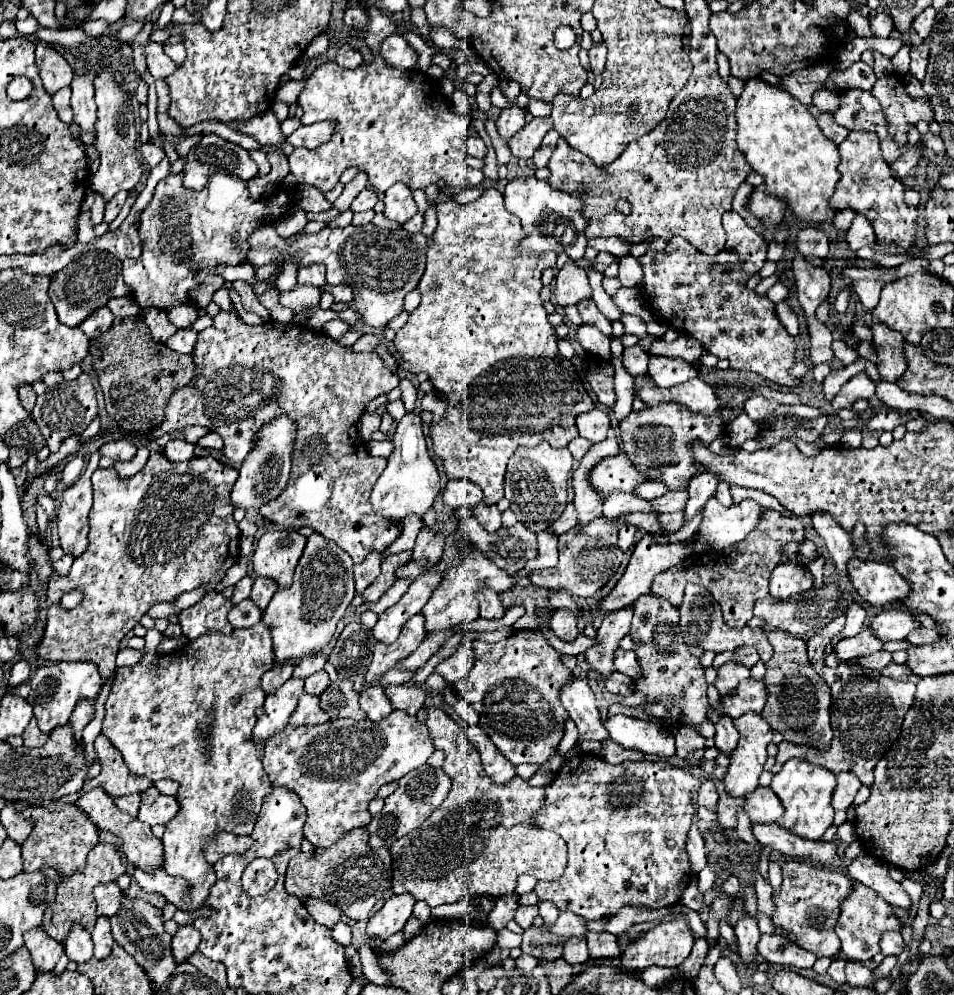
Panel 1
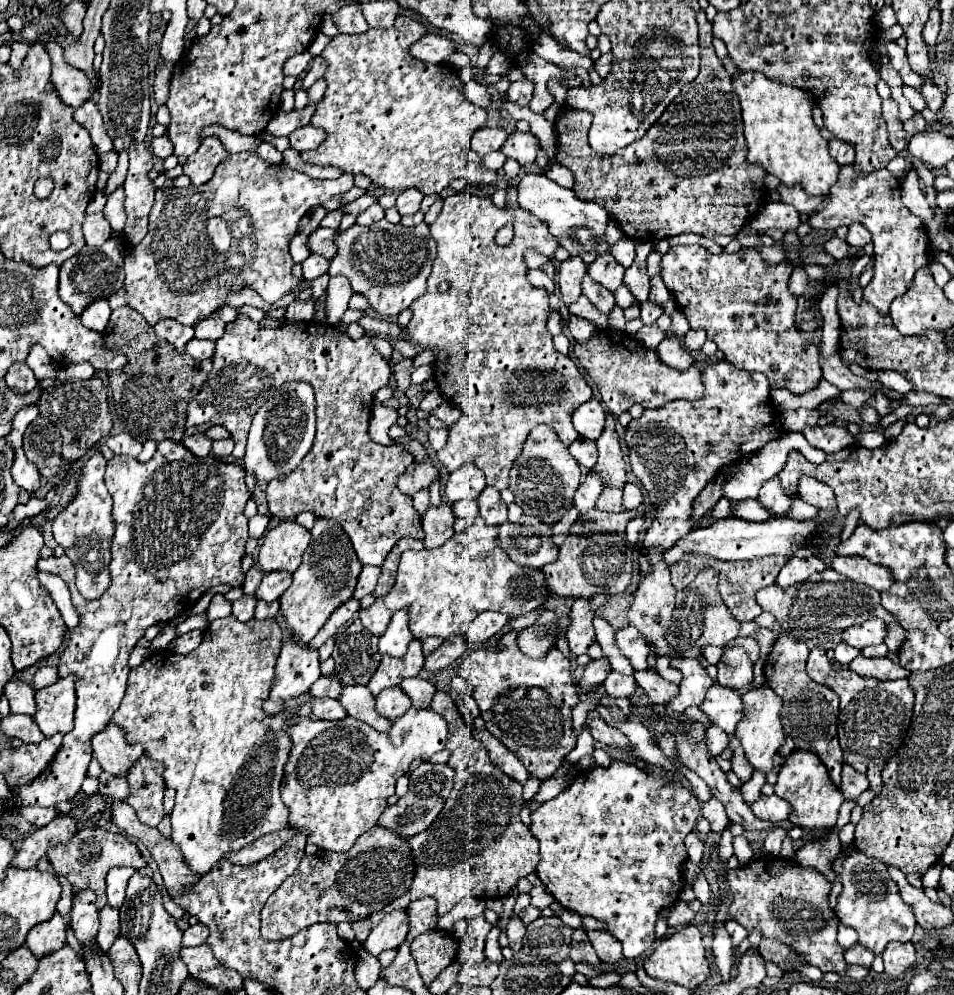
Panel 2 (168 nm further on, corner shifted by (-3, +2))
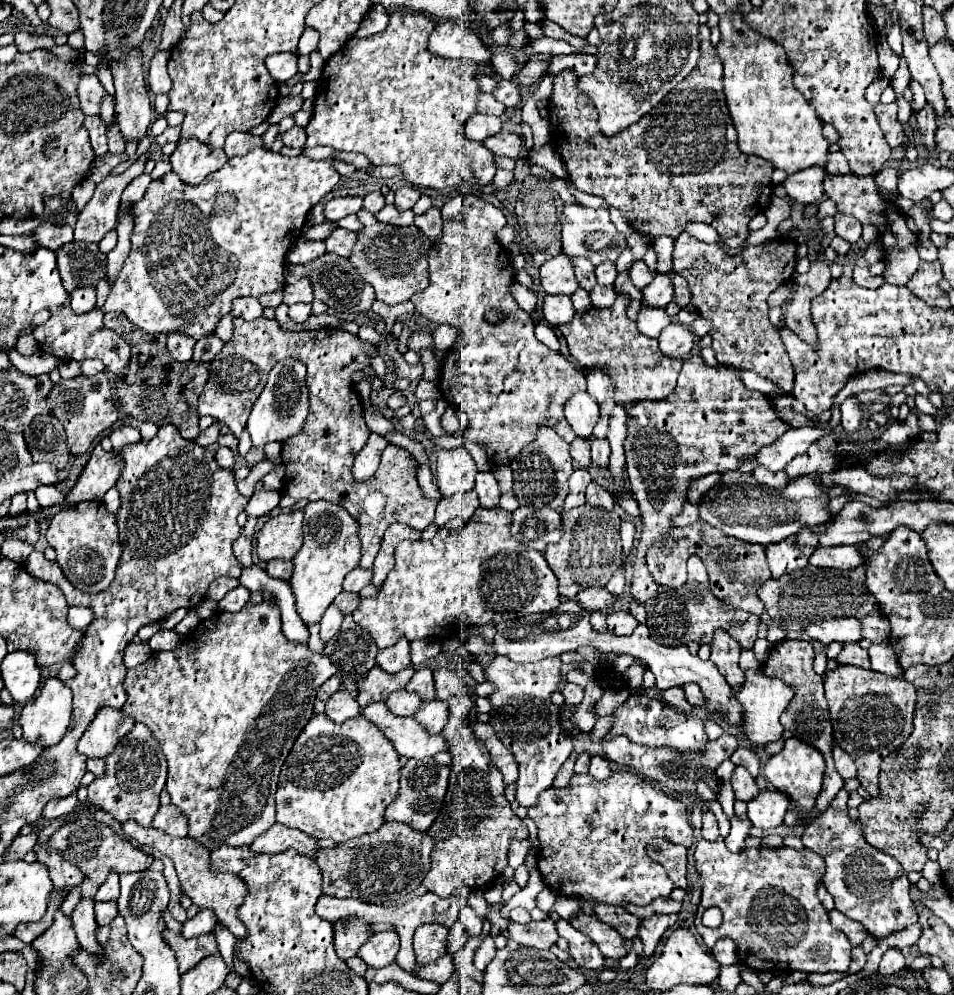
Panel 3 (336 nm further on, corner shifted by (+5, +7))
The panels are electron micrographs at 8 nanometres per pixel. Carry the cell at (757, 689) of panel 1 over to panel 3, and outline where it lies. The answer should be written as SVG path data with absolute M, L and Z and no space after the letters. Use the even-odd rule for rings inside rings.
M684 683L684 685L682 685L682 689L684 689L686 699L688 699L688 703L690 703L690 705L694 705L694 707L698 707L698 709L708 711L708 709L706 709L706 703L704 703L704 697L702 697L702 691L700 691L700 687L698 687L696 683Z

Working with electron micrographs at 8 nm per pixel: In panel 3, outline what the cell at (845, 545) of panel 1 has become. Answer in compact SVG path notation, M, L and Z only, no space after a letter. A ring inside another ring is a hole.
M816 443L810 445L810 449L804 455L794 457L794 461L790 461L790 465L786 465L786 473L790 479L794 477L802 477L802 475L810 475L810 473L828 473L838 469L838 459L832 451L820 449Z

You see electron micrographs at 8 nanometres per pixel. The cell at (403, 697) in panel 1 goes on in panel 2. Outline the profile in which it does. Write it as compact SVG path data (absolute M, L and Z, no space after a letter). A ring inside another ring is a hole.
M406 678L406 680L402 680L400 688L404 694L408 694L414 708L428 708L432 702L432 696L436 692L436 686L422 678Z

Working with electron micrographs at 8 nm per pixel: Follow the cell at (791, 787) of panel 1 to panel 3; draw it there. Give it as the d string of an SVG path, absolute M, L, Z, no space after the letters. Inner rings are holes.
M790 737L790 739L786 741L784 749L782 749L780 753L772 755L772 757L766 761L766 765L764 765L764 777L774 785L774 789L786 793L786 795L790 797L792 805L794 805L798 811L802 811L802 813L810 813L810 811L814 809L816 797L818 797L818 793L820 793L820 789L822 789L824 771L826 771L824 755L822 755L816 747L804 743L804 741L796 739L796 737Z

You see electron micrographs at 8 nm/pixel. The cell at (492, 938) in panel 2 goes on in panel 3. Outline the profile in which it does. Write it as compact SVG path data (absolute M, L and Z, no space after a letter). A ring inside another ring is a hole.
M486 937L486 939L484 939L484 943L482 943L482 947L474 953L474 967L476 967L478 971L484 971L484 969L486 969L486 965L492 961L494 953L496 953L494 939L492 939L492 937Z

